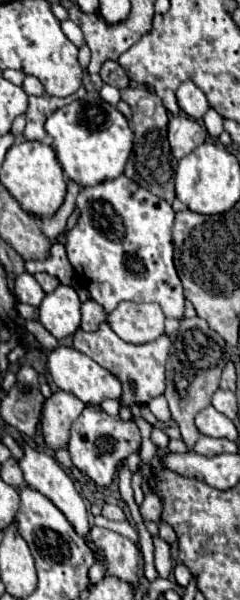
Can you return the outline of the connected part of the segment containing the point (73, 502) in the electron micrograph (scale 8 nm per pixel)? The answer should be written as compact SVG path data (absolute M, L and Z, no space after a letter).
M21 443L21 449L23 449L23 459L19 461L19 465L21 465L21 471L23 471L23 475L25 475L25 483L29 485L29 487L33 487L33 489L37 489L39 493L43 493L65 517L67 517L67 521L73 525L73 529L77 531L77 535L79 537L83 537L85 539L85 543L89 545L89 549L97 555L99 553L99 549L93 545L93 541L89 539L89 521L87 521L87 509L85 509L85 503L83 503L83 499L79 497L79 493L77 493L77 489L75 489L75 485L73 485L73 481L67 477L67 473L59 467L59 463L53 459L53 457L49 457L49 455L45 455L45 453L39 453L39 451L35 451L35 449L31 449L27 443Z

